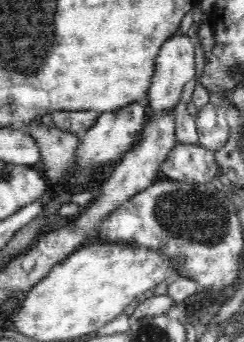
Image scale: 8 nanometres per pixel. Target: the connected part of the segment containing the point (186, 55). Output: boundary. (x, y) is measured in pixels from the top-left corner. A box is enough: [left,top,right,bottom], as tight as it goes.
[145,30,195,113]

